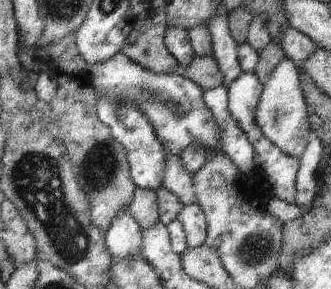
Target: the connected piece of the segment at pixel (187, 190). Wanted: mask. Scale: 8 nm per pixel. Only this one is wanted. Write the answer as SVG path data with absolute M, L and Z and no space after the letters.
M167 151L163 187L174 193L184 206L198 203L192 175L184 168L180 157Z

